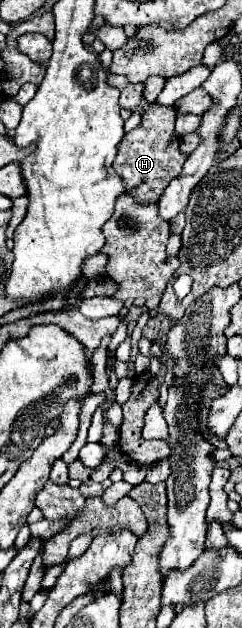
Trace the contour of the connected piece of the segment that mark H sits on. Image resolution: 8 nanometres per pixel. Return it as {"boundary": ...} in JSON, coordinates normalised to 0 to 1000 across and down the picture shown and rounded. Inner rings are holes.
{"boundary":[[[455,119],[446,132],[496,142],[496,170],[562,177],[595,174],[587,196],[529,209],[512,221],[488,231],[488,247],[471,253],[471,272],[496,279],[496,285],[529,295],[529,307],[562,314],[579,323],[645,323],[661,311],[678,307],[686,295],[744,279],[752,263],[769,256],[769,247],[736,240],[736,225],[702,225],[719,215],[719,193],[727,177],[719,170],[661,170],[636,164],[612,164],[579,148],[595,142],[587,132],[537,132],[512,119]]]}

